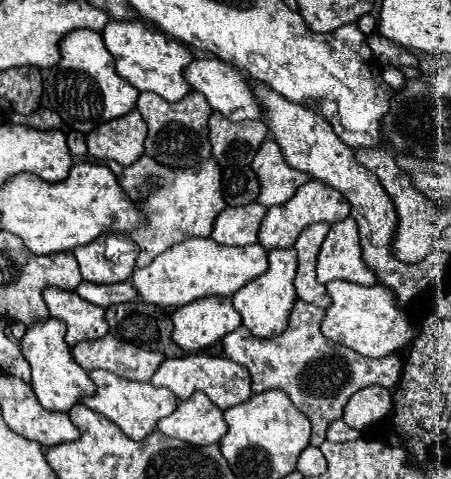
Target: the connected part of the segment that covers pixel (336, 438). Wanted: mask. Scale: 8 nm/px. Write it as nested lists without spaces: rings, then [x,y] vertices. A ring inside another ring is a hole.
[[[336,419],[328,425],[328,431],[326,431],[326,439],[328,441],[334,441],[334,443],[344,443],[344,441],[352,441],[352,439],[358,439],[360,437],[360,431],[348,427],[342,419]]]

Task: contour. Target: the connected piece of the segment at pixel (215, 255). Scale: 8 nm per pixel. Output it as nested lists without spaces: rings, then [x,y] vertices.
[[[192,237],[160,253],[148,267],[134,269],[132,285],[146,303],[154,303],[158,307],[182,307],[208,295],[230,297],[234,291],[238,291],[238,287],[262,275],[266,269],[266,249],[260,243],[246,247],[228,247],[216,243],[210,237]]]

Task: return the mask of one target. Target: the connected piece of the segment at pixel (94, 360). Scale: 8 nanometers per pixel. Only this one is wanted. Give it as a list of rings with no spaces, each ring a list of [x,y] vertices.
[[[106,335],[96,341],[82,341],[80,345],[74,345],[72,357],[80,367],[84,367],[84,371],[106,369],[106,371],[112,371],[112,373],[116,373],[124,379],[130,379],[130,381],[150,381],[150,377],[156,373],[156,369],[164,361],[164,353],[144,351],[144,349],[140,349],[128,341],[122,341],[114,335]]]

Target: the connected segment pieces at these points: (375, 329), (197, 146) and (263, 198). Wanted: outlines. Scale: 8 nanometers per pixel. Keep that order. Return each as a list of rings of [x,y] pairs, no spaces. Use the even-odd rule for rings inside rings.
[[[330,281],[326,283],[326,291],[332,303],[326,307],[326,315],[322,319],[322,333],[334,343],[346,345],[366,357],[386,357],[412,341],[416,329],[396,307],[394,295],[388,287],[380,283],[364,287],[348,281]]]
[[[190,91],[176,103],[168,103],[156,93],[140,93],[136,107],[148,125],[148,137],[144,143],[146,155],[168,167],[192,167],[210,157],[212,151],[208,141],[208,117],[212,115],[212,109],[202,93]]]
[[[266,139],[260,145],[260,151],[252,161],[252,169],[260,179],[260,197],[256,201],[264,207],[286,203],[294,197],[300,185],[312,179],[312,175],[284,163],[280,147],[274,139]]]

